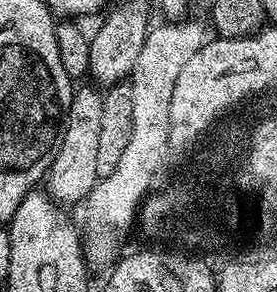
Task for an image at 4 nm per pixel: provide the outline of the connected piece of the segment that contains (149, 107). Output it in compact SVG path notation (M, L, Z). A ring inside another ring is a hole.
M180 19L170 23L156 24L147 30L145 47L138 53L137 63L129 78L129 88L133 99L133 135L129 147L121 154L121 163L113 175L99 179L85 200L87 207L87 233L82 234L83 255L88 266L114 266L121 257L119 244L124 244L130 231L131 213L141 196L148 194L147 180L151 177L159 159L159 150L163 146L164 133L167 129L167 105L175 76L181 75L185 63L197 55L205 43L203 25L192 19Z

